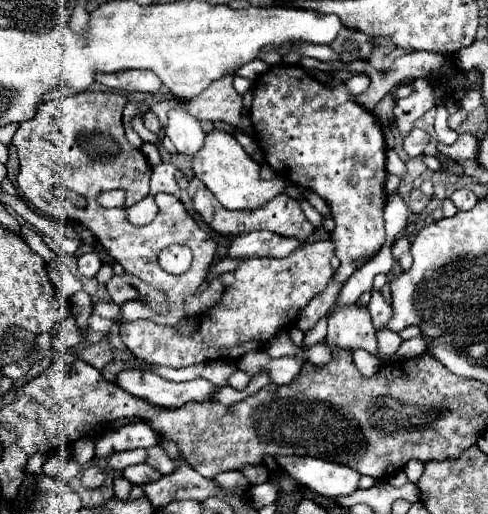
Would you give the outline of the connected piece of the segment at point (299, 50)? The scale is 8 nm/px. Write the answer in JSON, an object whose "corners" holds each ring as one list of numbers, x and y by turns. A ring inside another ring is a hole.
{"corners":[[296,44,292,48,292,52,286,56,286,60,290,64,294,64,294,62,298,62,300,56,310,56,310,58,316,58,316,60,328,62,328,64,336,64,340,60,340,56,330,46,316,46,316,44]]}

